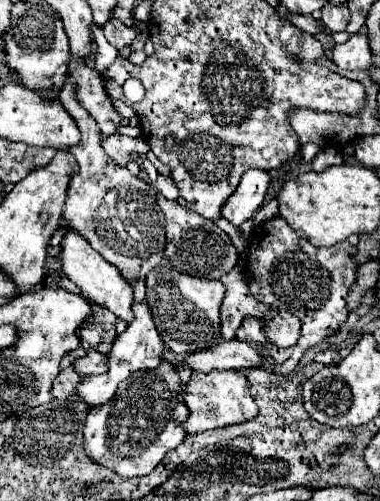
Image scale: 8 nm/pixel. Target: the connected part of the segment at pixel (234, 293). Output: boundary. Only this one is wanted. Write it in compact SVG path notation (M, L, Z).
M241 267L223 275L221 283L226 289L223 305L221 305L221 335L223 339L233 339L235 331L239 329L241 321L247 315L263 317L263 313L269 311L271 307L251 297L247 277Z

